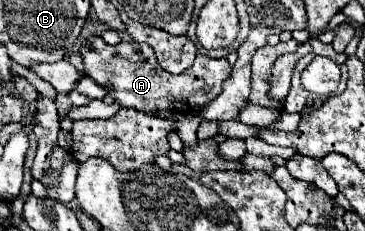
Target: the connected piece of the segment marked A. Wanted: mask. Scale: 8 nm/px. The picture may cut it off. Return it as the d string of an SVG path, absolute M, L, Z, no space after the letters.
M92 36L80 52L84 60L84 74L106 88L120 106L128 106L140 112L170 110L200 114L200 110L222 92L224 80L228 80L228 74L232 74L226 58L212 60L204 54L196 54L194 66L184 74L168 74L158 66L154 50L140 42L120 42L116 46L108 46L102 38Z

